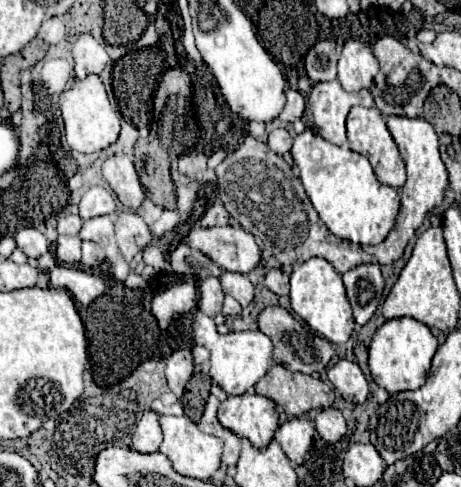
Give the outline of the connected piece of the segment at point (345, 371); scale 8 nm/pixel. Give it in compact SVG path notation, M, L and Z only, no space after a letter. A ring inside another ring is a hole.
M338 360L330 370L328 370L328 380L334 384L334 390L342 394L344 400L354 402L354 404L364 404L370 392L368 380L364 372L360 370L358 362L350 360Z

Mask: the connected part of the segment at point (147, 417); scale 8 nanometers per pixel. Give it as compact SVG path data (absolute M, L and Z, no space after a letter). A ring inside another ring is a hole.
M146 410L140 422L136 424L130 448L136 452L152 454L152 452L158 452L160 444L162 444L162 430L158 424L158 414Z

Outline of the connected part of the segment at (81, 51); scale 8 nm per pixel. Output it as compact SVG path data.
M82 34L76 44L74 44L74 72L78 80L84 80L84 76L88 74L100 74L104 70L104 66L108 64L108 54L106 50L88 34Z

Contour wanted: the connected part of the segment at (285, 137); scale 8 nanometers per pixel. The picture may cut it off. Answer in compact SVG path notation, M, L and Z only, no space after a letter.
M274 128L268 134L268 148L274 150L276 154L286 154L292 146L292 138L284 128Z

